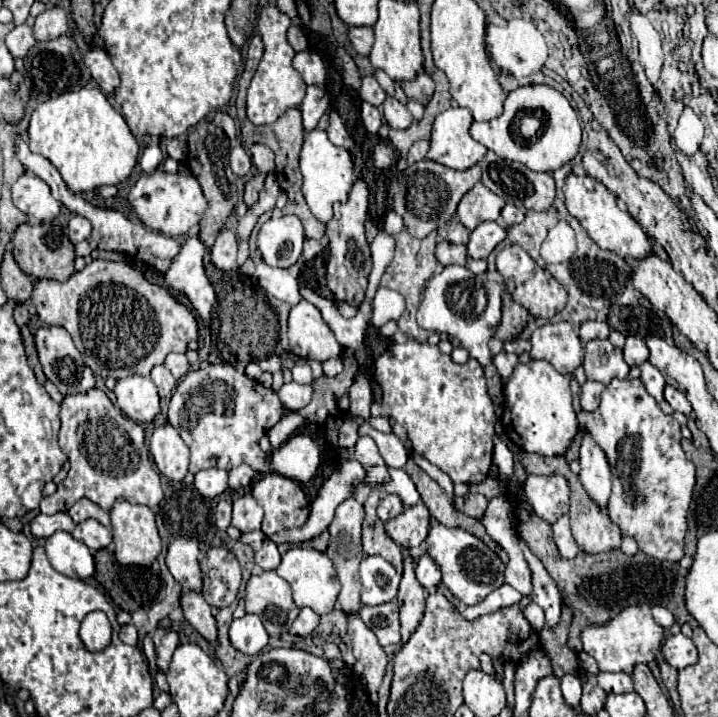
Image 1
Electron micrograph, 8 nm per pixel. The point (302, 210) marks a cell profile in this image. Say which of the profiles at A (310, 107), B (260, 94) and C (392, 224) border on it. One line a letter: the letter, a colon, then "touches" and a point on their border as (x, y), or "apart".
A: touches (302, 120)
B: touches (278, 118)
C: apart

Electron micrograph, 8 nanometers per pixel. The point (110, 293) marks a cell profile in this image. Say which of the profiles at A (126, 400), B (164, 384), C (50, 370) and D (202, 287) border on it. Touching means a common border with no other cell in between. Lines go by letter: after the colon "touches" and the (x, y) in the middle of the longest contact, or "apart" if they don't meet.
A: touches (133, 374)
B: touches (153, 367)
C: touches (74, 345)
D: touches (192, 311)

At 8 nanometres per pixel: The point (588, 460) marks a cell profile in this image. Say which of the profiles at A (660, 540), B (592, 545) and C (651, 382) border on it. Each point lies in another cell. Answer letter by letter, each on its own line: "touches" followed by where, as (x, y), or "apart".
A: touches (606, 459)
B: touches (589, 495)
C: apart

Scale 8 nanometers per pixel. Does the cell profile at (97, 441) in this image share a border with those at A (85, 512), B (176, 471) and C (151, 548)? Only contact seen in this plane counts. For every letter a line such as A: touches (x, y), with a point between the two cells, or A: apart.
A: touches (90, 501)
B: touches (150, 456)
C: touches (131, 502)

